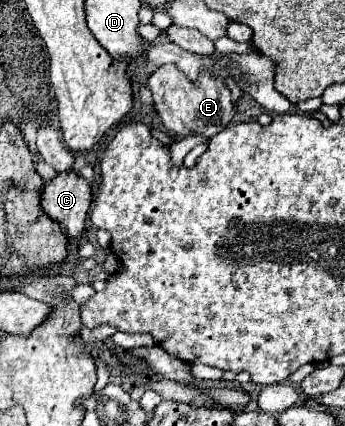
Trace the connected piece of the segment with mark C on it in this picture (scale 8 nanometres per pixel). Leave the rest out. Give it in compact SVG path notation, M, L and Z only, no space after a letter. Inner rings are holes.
M75 173L57 175L53 183L45 185L45 193L41 199L45 213L61 225L69 239L81 237L93 199L91 187L83 177Z

